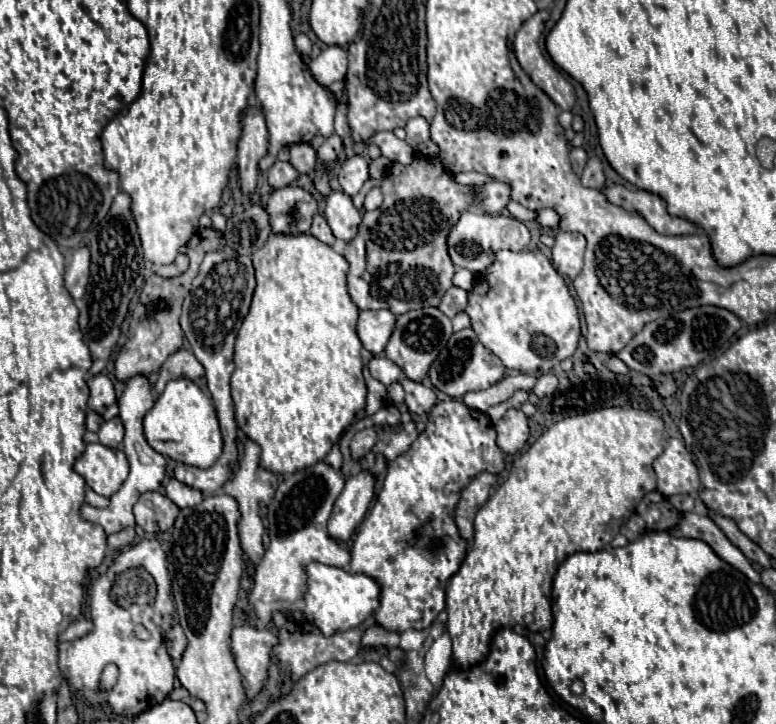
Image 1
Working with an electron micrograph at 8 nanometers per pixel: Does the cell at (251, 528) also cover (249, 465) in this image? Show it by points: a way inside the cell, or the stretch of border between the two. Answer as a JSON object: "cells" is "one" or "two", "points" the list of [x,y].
{"cells":"one","points":[[252,515]]}

